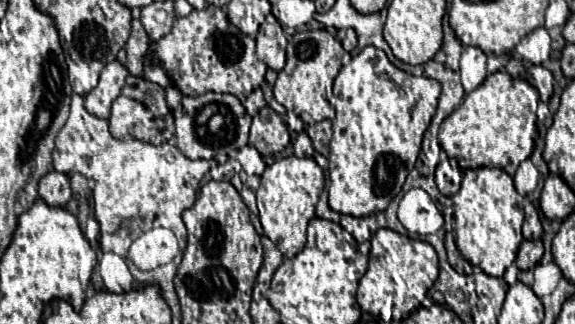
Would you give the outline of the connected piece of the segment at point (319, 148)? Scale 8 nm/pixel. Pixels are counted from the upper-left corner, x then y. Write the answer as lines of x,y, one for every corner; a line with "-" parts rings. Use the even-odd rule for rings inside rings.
323,120
321,122
308,126
306,130
308,136
312,140
316,152
320,152
322,156
328,156
328,144
332,138
332,123
330,120

